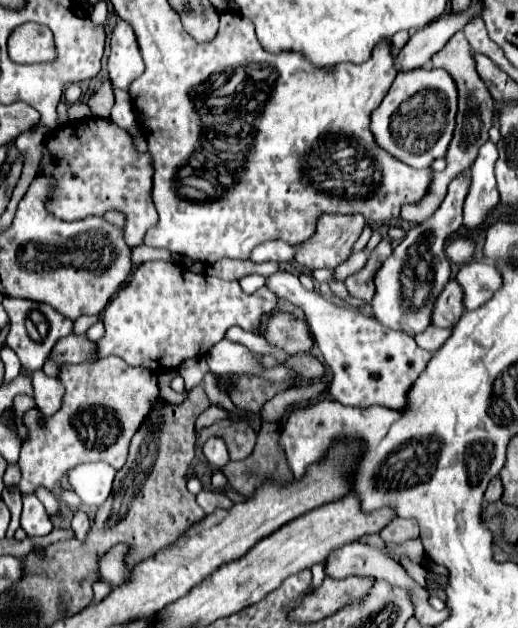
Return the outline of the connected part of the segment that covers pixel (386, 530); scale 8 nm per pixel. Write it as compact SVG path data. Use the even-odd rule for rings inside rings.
M393 517L383 529L381 529L381 539L385 543L405 543L407 539L413 539L419 535L419 525L415 519L401 519Z

